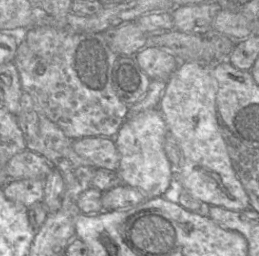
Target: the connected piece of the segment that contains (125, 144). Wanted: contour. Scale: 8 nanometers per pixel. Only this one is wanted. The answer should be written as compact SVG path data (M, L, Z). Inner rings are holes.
M157 107L127 117L114 138L120 154L117 173L122 183L140 191L145 199L161 197L175 184L175 168L164 150L168 133L165 120Z

